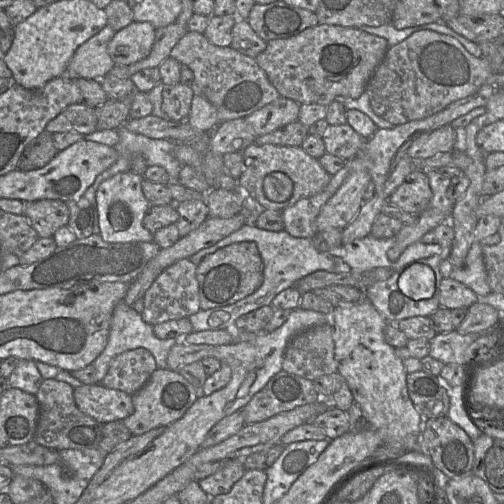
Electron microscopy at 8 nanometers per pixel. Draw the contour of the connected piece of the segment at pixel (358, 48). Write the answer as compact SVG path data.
M318 24L290 38L268 41L265 50L257 55L255 60L281 97L292 99L300 105L315 103L328 106L339 97L360 97L389 47L383 37L358 28Z

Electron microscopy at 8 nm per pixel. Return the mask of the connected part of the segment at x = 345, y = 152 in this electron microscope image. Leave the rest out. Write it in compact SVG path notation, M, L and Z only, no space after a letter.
M349 124L329 125L322 139L328 154L351 160L364 149L368 139L364 139Z

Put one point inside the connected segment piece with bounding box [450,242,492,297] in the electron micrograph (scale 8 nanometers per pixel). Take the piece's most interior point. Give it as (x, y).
(473, 274)

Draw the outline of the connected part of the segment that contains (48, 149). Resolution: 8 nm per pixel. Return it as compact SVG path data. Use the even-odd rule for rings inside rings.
M43 132L24 149L17 170L30 171L45 167L57 154L53 135Z

